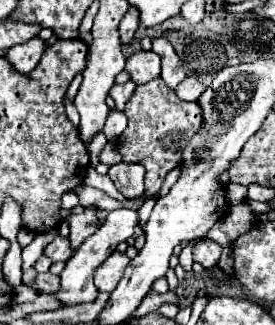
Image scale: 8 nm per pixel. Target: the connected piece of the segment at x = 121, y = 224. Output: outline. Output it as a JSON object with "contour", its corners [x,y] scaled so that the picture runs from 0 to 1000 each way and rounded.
{"contour":[[[433,640],[433,646],[389,652],[389,671],[367,683],[360,708],[353,708],[338,726],[324,726],[324,732],[287,757],[287,769],[273,775],[273,788],[258,788],[258,794],[244,800],[244,818],[236,818],[236,831],[222,837],[222,892],[207,898],[207,917],[215,917],[229,935],[244,935],[244,942],[345,923],[353,905],[360,905],[360,892],[353,892],[345,874],[338,874],[338,837],[345,837],[345,825],[418,769],[418,757],[425,757],[433,745],[455,745],[455,738],[469,738],[469,732],[484,726],[491,695],[505,695],[505,658],[498,658],[498,646]]]}

